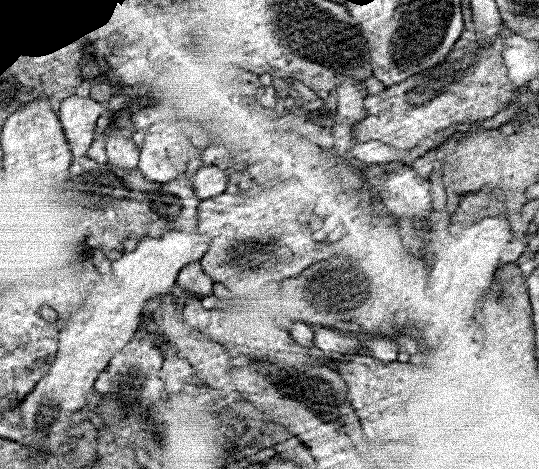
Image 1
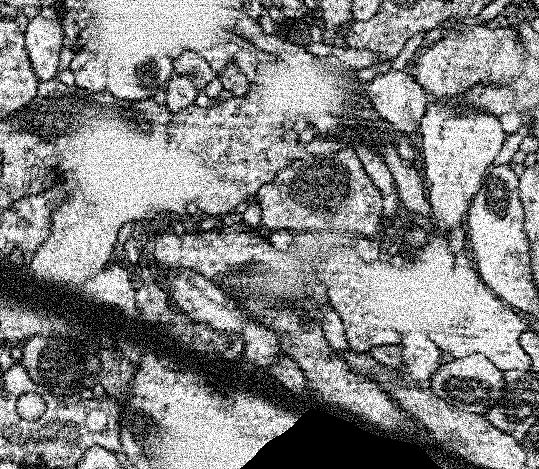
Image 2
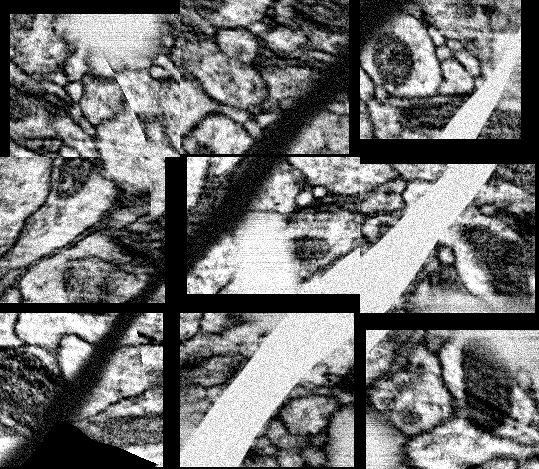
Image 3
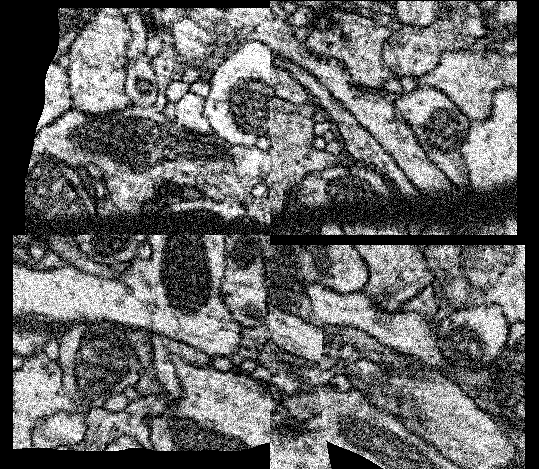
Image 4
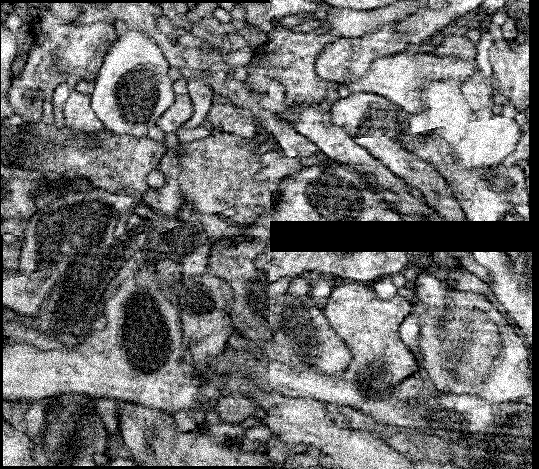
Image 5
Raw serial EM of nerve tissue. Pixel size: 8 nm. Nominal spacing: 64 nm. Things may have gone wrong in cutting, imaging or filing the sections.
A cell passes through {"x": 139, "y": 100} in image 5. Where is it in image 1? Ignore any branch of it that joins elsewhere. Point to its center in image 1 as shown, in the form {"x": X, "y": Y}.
{"x": 165, "y": 155}

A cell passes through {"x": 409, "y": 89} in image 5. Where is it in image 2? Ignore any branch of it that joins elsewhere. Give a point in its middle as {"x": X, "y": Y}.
{"x": 453, "y": 65}

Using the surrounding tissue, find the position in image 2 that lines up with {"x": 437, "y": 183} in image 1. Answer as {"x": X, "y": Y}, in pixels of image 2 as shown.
{"x": 426, "y": 85}

